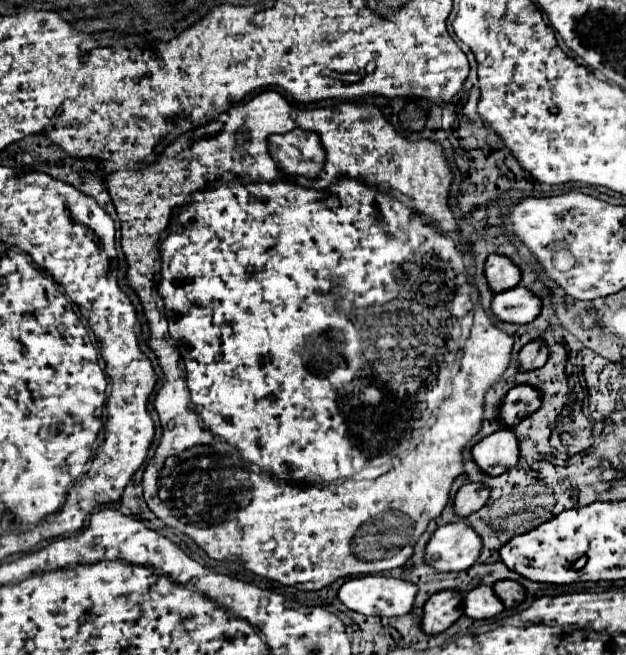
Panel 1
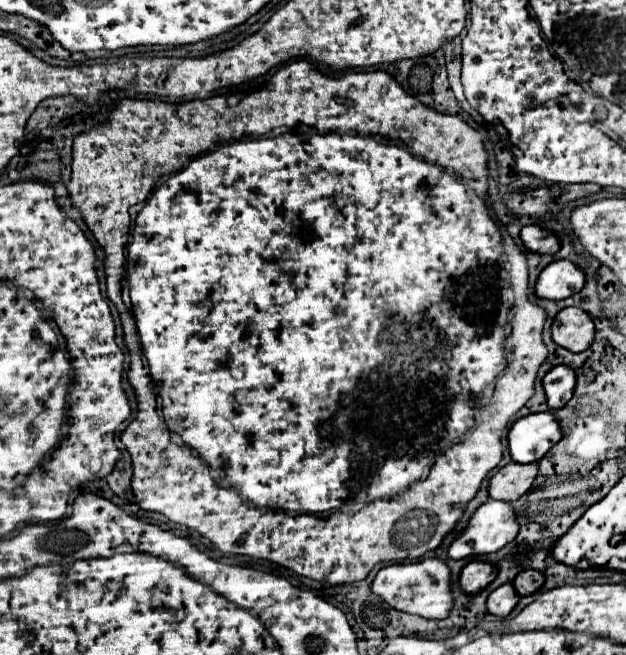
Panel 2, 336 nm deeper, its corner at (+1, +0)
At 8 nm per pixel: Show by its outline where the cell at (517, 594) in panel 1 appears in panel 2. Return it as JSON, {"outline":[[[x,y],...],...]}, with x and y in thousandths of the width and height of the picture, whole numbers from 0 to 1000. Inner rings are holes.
{"outline":[[[842,869],[842,872],[829,875],[823,881],[823,887],[819,887],[819,893],[823,893],[823,899],[826,899],[826,905],[832,911],[861,902],[867,896],[867,890],[871,890],[871,878],[864,872],[858,872],[858,869]]]}

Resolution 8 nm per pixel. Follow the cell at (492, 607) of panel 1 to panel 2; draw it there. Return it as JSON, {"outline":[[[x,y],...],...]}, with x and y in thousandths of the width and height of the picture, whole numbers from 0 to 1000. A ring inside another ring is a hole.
{"outline":[[[810,890],[810,893],[794,896],[794,899],[781,908],[781,915],[778,915],[778,930],[781,930],[784,939],[810,942],[810,939],[823,930],[826,918],[829,918],[829,908],[826,908],[823,896],[819,896],[816,890]]]}

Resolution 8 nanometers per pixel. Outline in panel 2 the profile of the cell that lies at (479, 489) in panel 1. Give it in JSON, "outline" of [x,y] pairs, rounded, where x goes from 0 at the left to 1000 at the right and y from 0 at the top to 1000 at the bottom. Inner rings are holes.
{"outline":[[[813,707],[788,725],[781,737],[781,756],[797,765],[826,765],[848,747],[858,722],[861,707]]]}

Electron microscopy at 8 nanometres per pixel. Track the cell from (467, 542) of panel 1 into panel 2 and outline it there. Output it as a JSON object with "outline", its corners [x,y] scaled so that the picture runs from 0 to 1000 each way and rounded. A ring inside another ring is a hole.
{"outline":[[[781,762],[749,795],[749,805],[717,835],[720,853],[797,841],[826,820],[826,783],[816,768]]]}

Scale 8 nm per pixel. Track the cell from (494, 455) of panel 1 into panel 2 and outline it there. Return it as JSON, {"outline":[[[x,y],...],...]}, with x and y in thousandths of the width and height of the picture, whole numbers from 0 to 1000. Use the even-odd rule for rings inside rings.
{"outline":[[[880,627],[848,631],[823,643],[823,649],[813,658],[816,698],[826,707],[861,704],[893,670],[893,643],[890,637],[883,637]]]}

